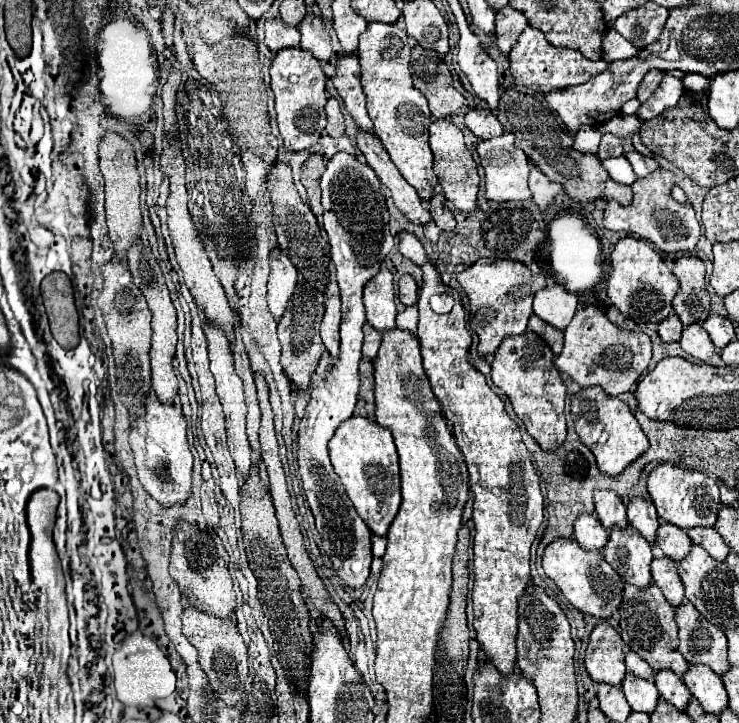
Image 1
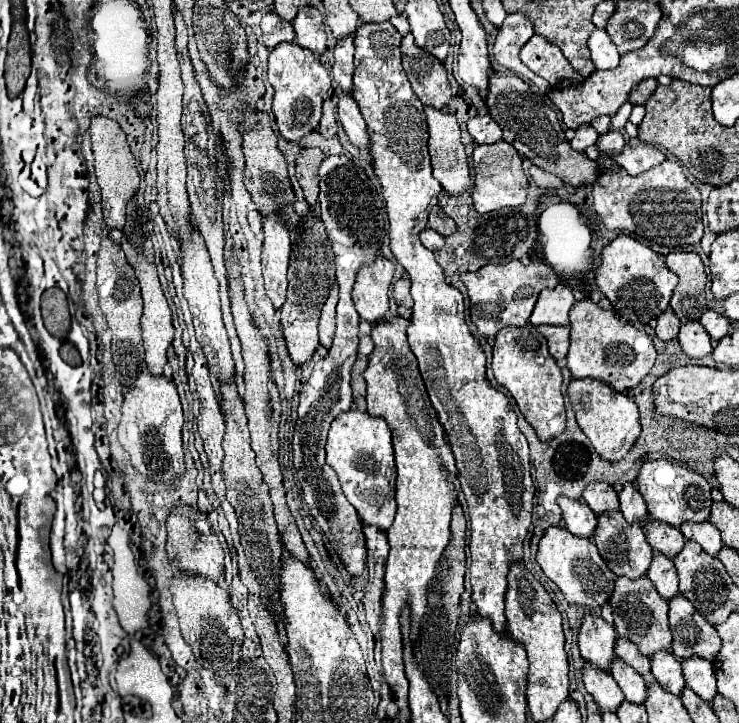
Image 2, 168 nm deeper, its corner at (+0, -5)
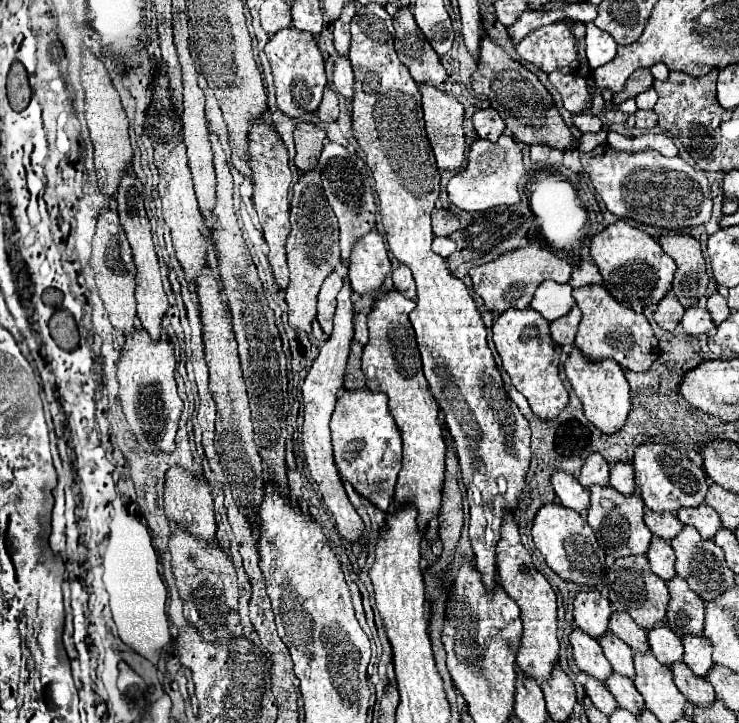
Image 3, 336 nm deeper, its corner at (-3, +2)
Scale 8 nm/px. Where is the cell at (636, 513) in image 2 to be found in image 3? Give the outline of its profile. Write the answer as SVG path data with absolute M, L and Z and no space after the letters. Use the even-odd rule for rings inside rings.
M615 463L611 465L611 487L617 489L623 495L633 495L637 485L635 485L635 475L633 475L633 465L631 463Z

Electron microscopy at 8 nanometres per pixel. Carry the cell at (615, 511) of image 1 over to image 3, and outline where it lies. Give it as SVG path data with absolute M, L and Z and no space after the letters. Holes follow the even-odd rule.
M599 453L589 455L581 473L579 473L579 483L585 489L591 489L595 485L607 487L609 485L609 463Z

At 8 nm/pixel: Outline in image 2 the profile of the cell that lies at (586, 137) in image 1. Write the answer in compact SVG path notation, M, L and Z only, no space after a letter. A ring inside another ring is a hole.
M584 124L584 126L580 126L580 128L576 128L576 136L572 138L572 148L574 150L580 150L580 152L584 152L588 146L592 146L592 144L596 144L596 140L598 140L598 132L590 126L590 124Z

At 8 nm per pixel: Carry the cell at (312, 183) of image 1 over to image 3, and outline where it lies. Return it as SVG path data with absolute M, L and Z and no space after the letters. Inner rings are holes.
M299 123L295 129L295 167L299 171L313 171L317 167L317 159L321 155L325 143L325 131L317 125Z

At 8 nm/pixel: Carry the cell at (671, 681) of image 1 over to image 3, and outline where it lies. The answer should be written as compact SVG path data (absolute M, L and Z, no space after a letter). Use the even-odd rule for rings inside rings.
M657 625L649 631L649 647L659 663L671 667L677 661L683 661L683 643L681 639L665 625Z

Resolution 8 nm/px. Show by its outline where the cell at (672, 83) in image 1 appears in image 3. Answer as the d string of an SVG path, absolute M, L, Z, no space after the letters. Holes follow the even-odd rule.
M655 89L643 91L643 93L639 93L635 97L635 101L637 101L637 108L639 110L652 110L655 103L657 103L657 93L655 93Z

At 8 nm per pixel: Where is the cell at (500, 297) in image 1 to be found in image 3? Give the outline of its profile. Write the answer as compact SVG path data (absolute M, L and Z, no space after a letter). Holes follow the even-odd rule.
M533 243L533 245L523 247L523 249L509 251L509 253L497 257L495 261L485 263L485 265L471 267L469 275L471 275L471 281L473 281L473 291L483 299L485 309L491 311L493 317L497 319L509 307L527 309L533 295L535 295L535 289L545 279L567 283L569 277L571 277L571 265L569 265L567 259L559 257L551 249L547 249L547 247L539 245L539 243Z

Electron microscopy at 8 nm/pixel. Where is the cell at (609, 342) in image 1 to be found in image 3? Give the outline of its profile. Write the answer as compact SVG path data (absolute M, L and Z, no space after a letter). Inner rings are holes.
M585 285L573 289L573 297L583 313L575 347L589 361L613 359L621 365L623 371L637 371L637 373L643 373L651 367L651 363L657 359L657 337L643 313L635 313L633 309L619 305L601 285Z

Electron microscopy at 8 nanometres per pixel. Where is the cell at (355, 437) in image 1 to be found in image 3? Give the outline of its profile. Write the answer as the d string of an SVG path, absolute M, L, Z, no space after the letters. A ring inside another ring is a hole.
M369 389L345 391L337 399L331 415L331 439L341 477L349 481L361 497L387 513L393 503L393 489L401 469L401 435L389 415L387 395L371 393Z

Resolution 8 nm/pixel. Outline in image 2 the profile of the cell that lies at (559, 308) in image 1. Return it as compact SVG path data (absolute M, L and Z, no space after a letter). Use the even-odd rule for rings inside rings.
M558 286L554 290L546 288L538 296L538 302L536 302L534 312L530 316L530 322L534 326L540 326L540 324L566 326L568 312L570 312L574 302L576 302L576 298L568 286Z

